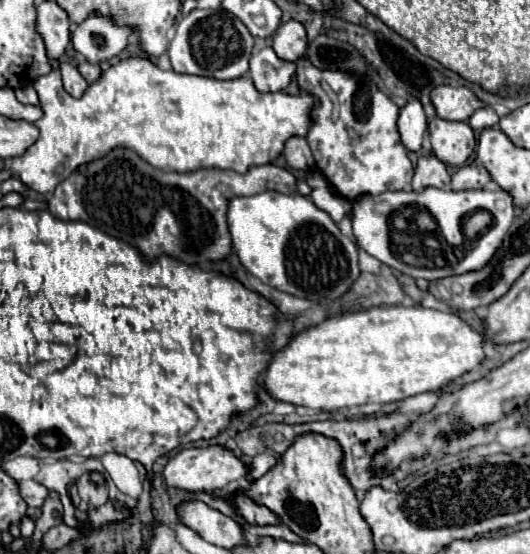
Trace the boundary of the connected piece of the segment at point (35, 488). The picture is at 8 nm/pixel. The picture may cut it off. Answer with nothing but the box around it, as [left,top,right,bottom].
[19,481,49,507]

